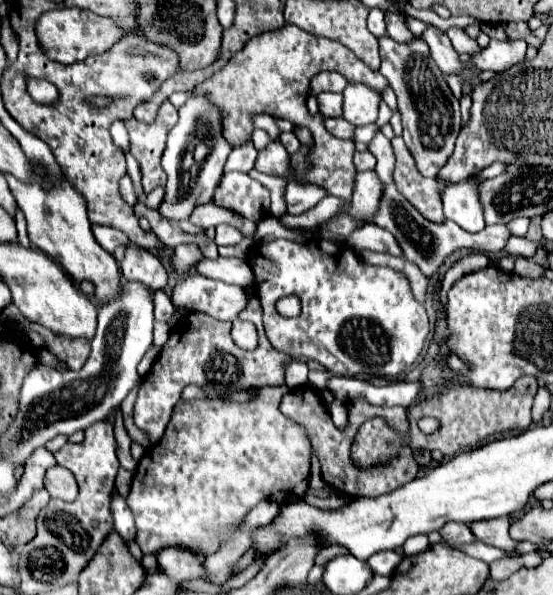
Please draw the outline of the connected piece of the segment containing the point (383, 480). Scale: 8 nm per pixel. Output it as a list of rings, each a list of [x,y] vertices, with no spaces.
[[[300,388],[296,390],[290,390],[279,403],[279,409],[283,415],[287,415],[287,418],[303,425],[309,433],[308,438],[311,447],[314,449],[319,463],[321,463],[321,475],[323,475],[323,481],[333,489],[333,493],[337,493],[339,497],[377,497],[377,495],[383,495],[383,493],[389,493],[391,489],[397,489],[397,485],[401,483],[407,483],[411,479],[417,477],[417,471],[419,471],[419,465],[417,461],[413,459],[413,452],[409,447],[404,447],[400,450],[399,455],[395,458],[393,463],[387,463],[385,465],[378,465],[377,469],[369,469],[369,471],[361,471],[361,469],[355,469],[355,465],[351,465],[351,459],[349,459],[349,449],[351,449],[351,441],[359,429],[359,425],[371,417],[385,417],[387,421],[391,421],[391,425],[395,425],[397,431],[403,431],[407,429],[407,411],[403,407],[375,407],[375,405],[369,405],[363,397],[357,397],[353,401],[347,403],[347,413],[349,413],[349,423],[345,429],[337,429],[333,425],[333,419],[329,415],[329,411],[325,409],[323,401],[319,393],[313,391],[307,391]]]

